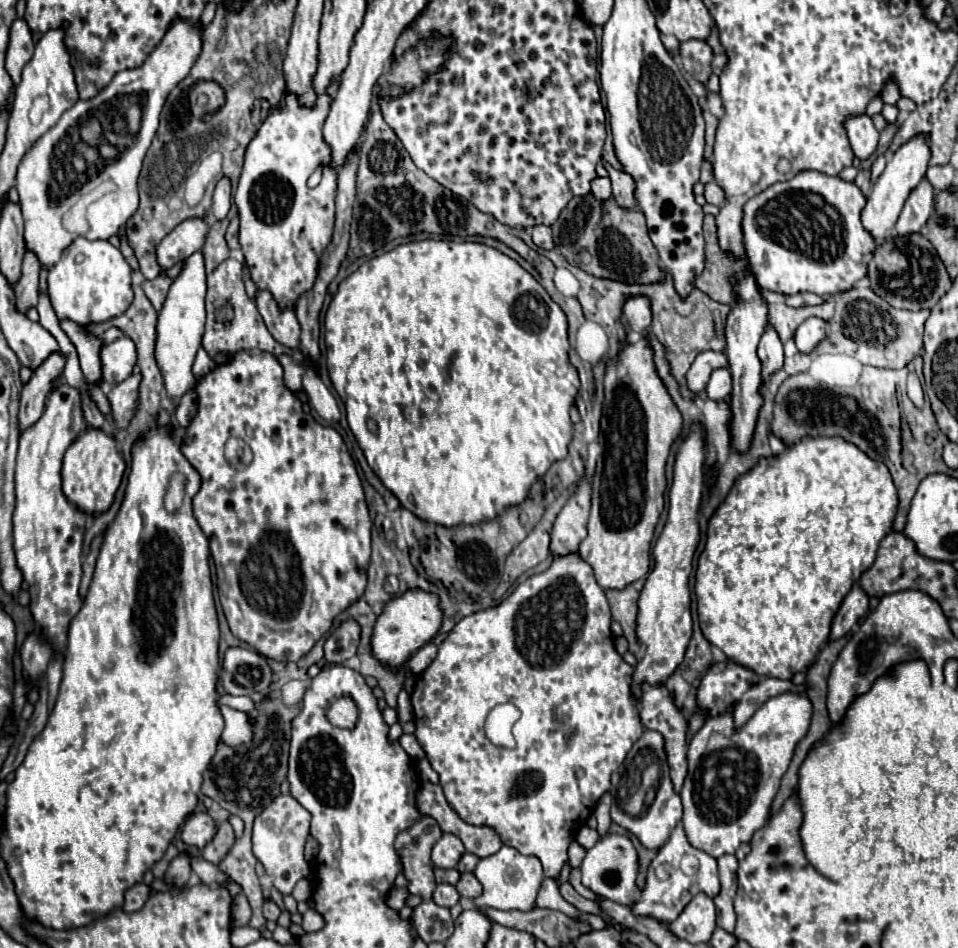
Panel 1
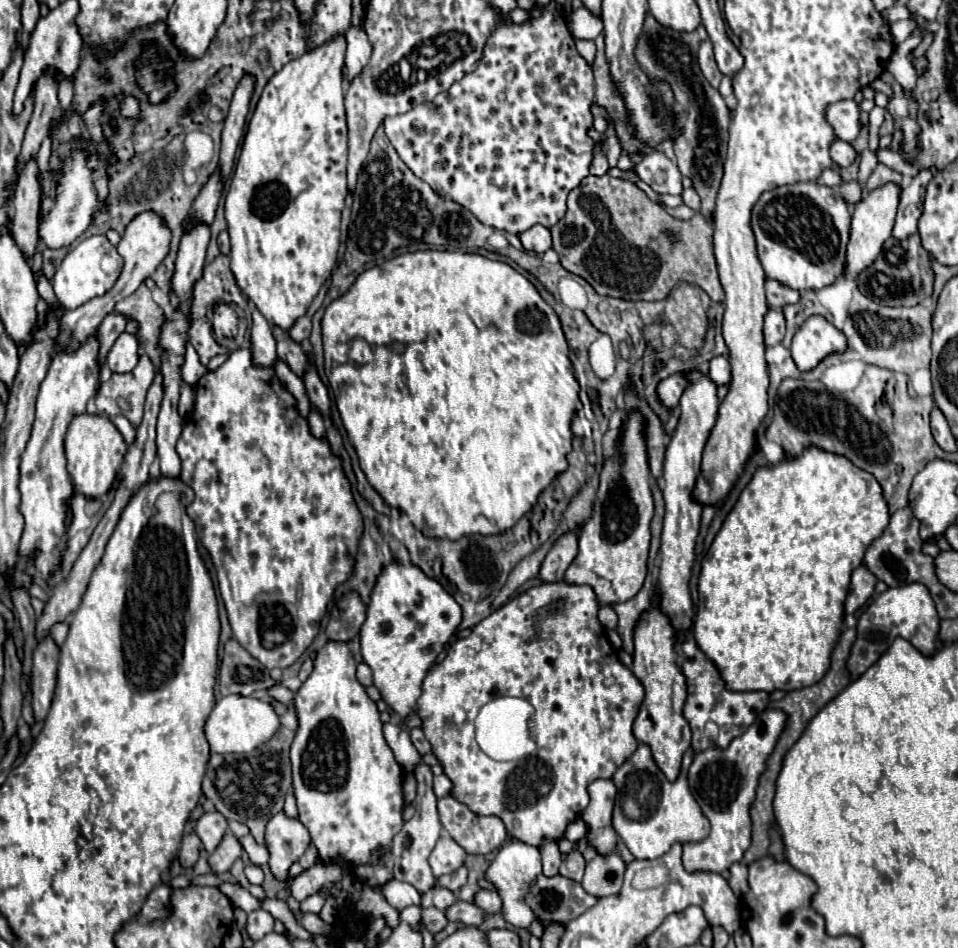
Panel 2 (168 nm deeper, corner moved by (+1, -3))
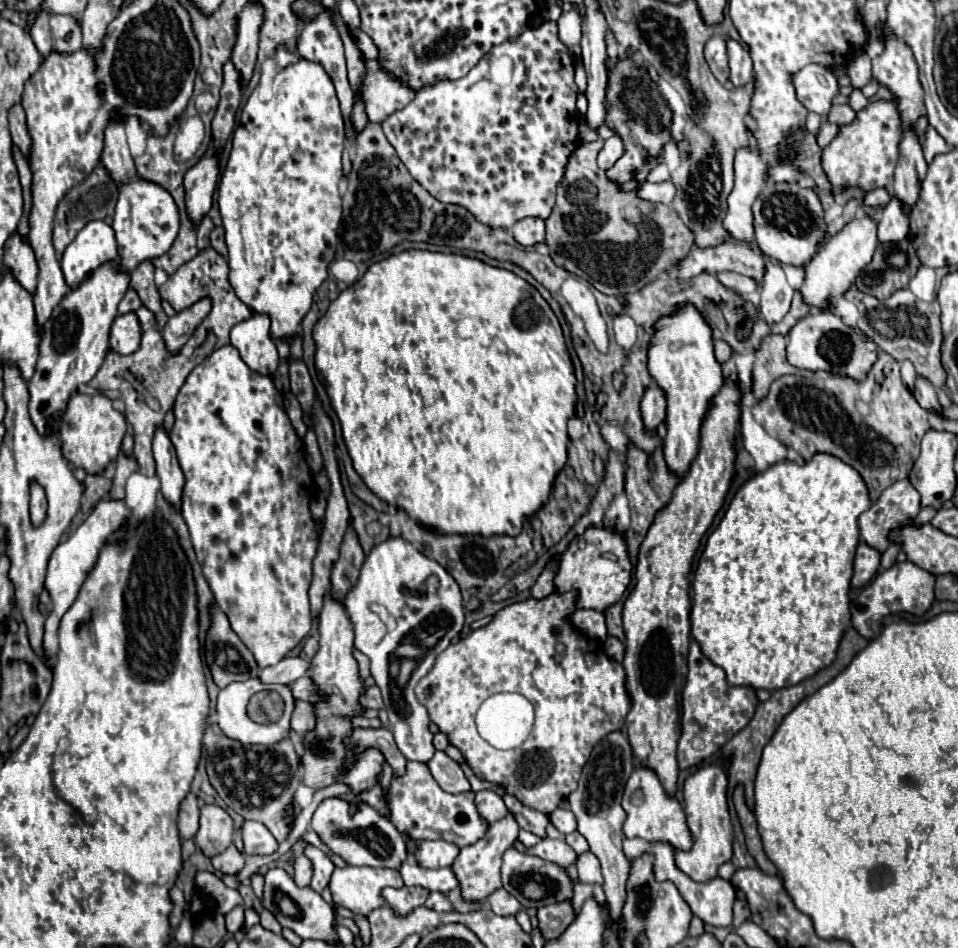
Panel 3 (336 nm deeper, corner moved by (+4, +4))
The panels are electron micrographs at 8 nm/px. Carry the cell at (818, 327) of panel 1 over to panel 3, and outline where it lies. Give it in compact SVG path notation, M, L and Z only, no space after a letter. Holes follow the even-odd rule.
M812 310L808 316L800 318L794 328L788 334L788 362L796 368L804 370L828 370L838 372L844 376L852 376L854 380L862 380L868 372L868 368L876 360L878 346L868 340L868 344L862 340L858 332L848 328L838 316L826 310Z

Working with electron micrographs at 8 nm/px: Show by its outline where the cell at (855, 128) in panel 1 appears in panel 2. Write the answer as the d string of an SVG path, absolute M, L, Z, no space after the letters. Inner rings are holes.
M853 99L829 105L829 109L825 109L825 119L833 125L835 135L847 143L859 135L859 107Z

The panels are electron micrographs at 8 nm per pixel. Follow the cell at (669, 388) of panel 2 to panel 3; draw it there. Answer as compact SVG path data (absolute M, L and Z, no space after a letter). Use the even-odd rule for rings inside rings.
M652 384L646 388L646 394L640 406L642 406L644 426L648 430L656 430L656 426L666 420L666 394L658 384Z

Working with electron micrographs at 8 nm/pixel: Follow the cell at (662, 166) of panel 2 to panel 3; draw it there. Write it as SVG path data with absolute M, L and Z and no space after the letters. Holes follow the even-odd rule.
M612 136L606 140L600 156L598 156L598 166L602 170L610 170L616 160L620 160L624 156L624 144L622 144L622 138L620 136Z

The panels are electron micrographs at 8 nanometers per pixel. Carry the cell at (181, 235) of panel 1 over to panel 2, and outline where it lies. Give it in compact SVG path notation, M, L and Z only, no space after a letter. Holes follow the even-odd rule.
M215 169L215 173L209 177L209 181L203 185L201 193L197 195L189 215L203 221L203 223L213 223L215 209L217 209L217 203L221 197L221 189L223 189L221 175L219 175L219 169Z

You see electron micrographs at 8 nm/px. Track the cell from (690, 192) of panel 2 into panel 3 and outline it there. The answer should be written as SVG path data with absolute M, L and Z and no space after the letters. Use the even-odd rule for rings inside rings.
M646 182L640 192L638 192L640 198L644 200L652 200L652 202L662 202L662 204L670 204L676 196L676 186L672 182L660 182L660 184L652 184L652 182Z

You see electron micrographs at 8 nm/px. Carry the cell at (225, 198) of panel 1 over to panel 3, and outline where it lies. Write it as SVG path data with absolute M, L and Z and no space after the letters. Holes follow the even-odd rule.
M248 4L238 20L238 42L232 52L232 64L240 74L242 88L248 86L252 72L256 68L260 24L262 24L262 8L256 4Z

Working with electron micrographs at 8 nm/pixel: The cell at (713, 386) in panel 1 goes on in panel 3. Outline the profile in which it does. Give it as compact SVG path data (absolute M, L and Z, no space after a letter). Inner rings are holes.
M718 340L718 342L714 342L714 354L716 354L716 360L718 360L720 364L724 364L724 362L730 358L732 350L730 350L730 346L728 346L726 342Z

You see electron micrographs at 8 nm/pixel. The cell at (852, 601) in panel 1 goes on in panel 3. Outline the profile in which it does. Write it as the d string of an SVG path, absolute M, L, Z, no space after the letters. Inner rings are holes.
M860 542L856 550L856 560L854 560L854 576L852 576L852 588L862 588L866 586L878 572L880 566L880 554Z

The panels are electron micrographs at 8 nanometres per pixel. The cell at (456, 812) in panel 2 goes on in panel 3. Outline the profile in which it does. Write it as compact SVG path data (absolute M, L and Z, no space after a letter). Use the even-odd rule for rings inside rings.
M482 790L482 792L476 792L476 798L474 798L474 804L478 808L478 814L482 820L486 820L488 826L492 826L494 822L502 820L506 816L506 806L502 802L502 796L498 796L496 792L492 790Z

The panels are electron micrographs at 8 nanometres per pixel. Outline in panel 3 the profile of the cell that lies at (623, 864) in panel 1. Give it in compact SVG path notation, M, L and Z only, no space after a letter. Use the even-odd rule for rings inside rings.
M584 852L578 856L578 880L586 884L602 884L602 872L600 862L592 852Z

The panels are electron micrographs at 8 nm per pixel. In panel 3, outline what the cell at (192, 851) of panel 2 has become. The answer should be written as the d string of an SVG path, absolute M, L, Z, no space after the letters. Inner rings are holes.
M190 792L184 802L180 804L180 816L178 816L178 830L182 840L190 840L198 832L198 818L200 818L200 808L196 796Z

